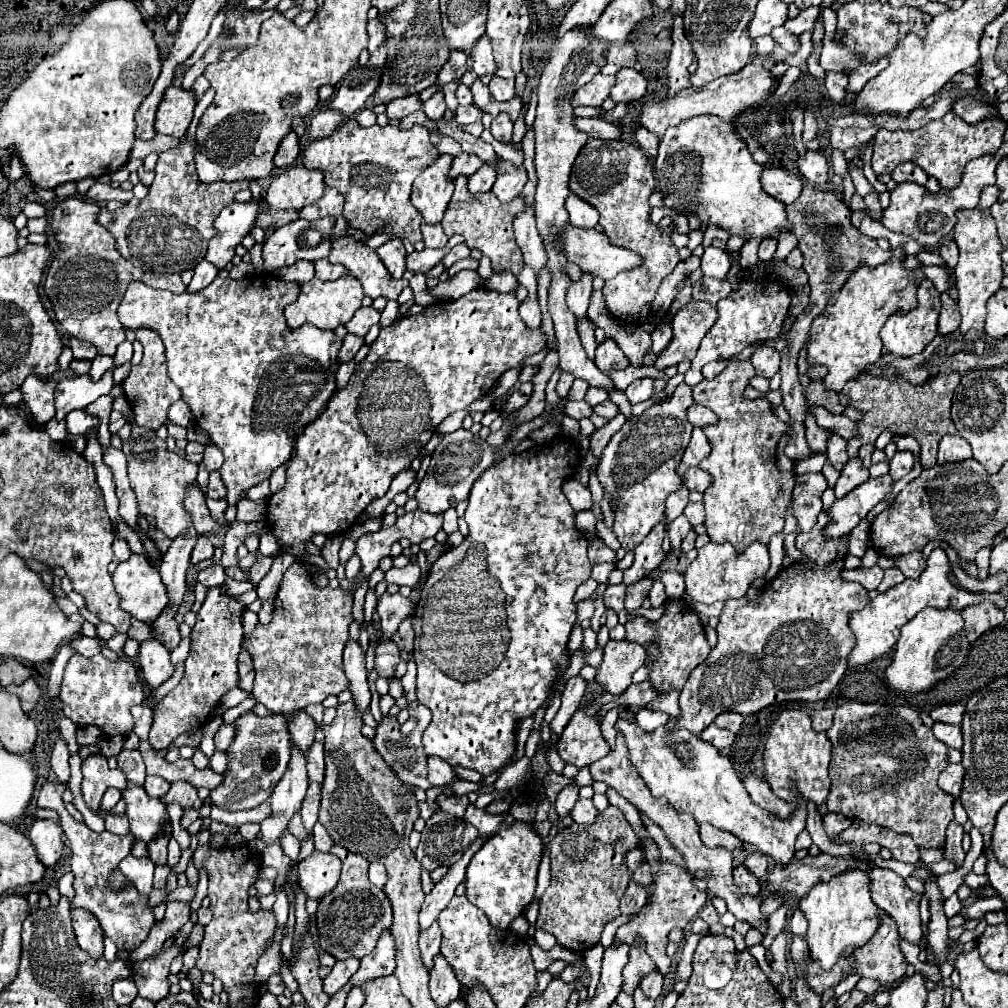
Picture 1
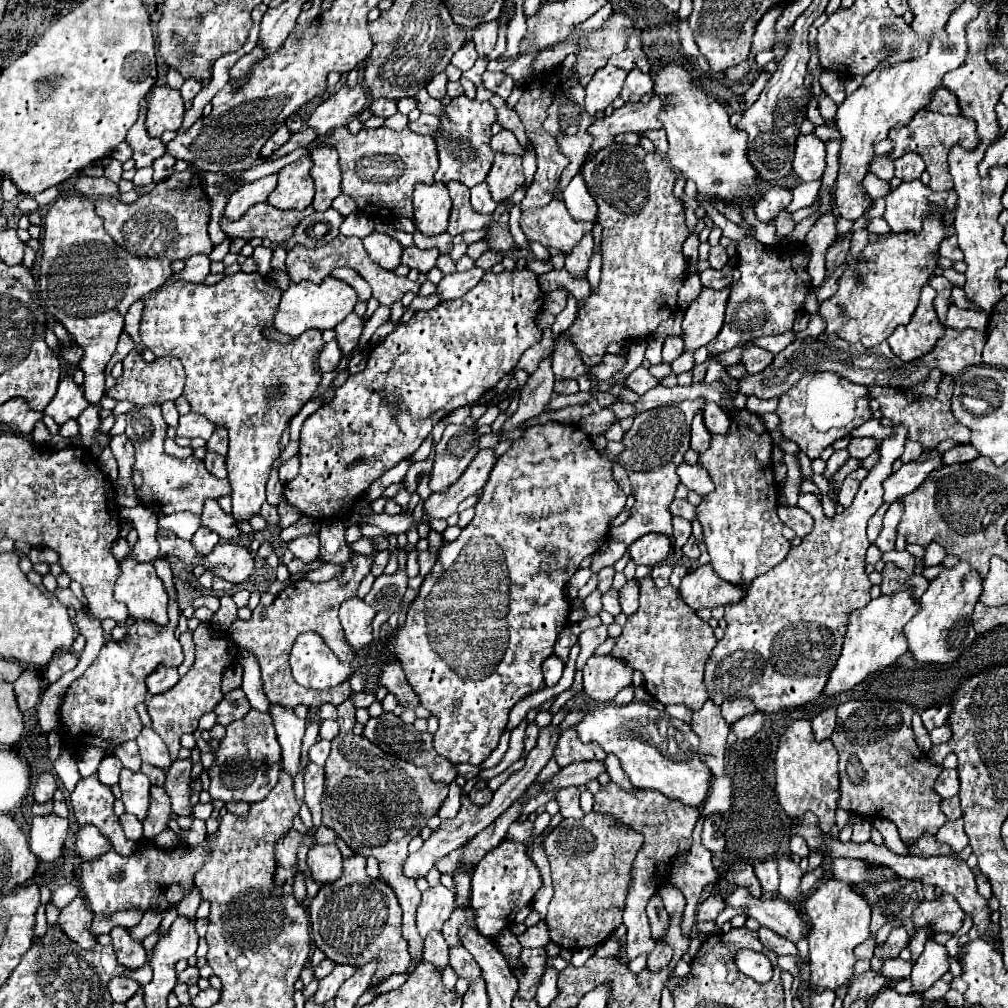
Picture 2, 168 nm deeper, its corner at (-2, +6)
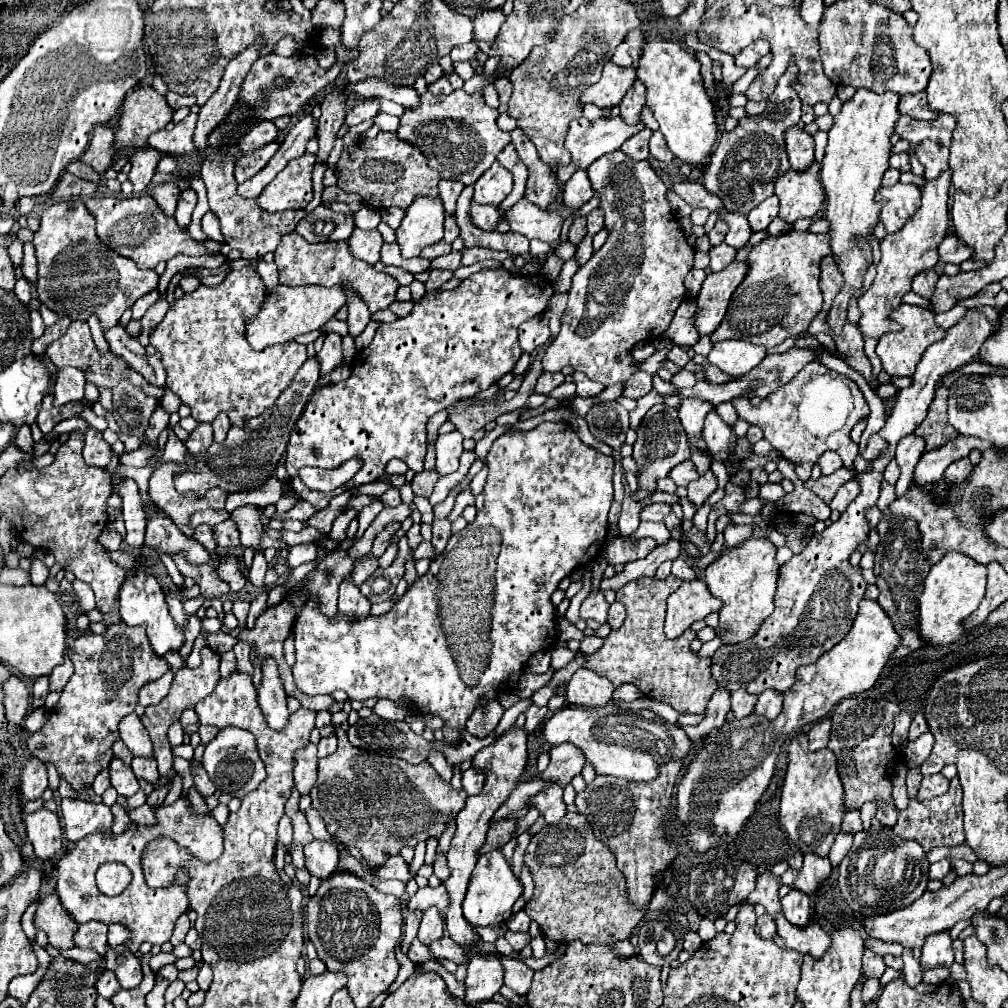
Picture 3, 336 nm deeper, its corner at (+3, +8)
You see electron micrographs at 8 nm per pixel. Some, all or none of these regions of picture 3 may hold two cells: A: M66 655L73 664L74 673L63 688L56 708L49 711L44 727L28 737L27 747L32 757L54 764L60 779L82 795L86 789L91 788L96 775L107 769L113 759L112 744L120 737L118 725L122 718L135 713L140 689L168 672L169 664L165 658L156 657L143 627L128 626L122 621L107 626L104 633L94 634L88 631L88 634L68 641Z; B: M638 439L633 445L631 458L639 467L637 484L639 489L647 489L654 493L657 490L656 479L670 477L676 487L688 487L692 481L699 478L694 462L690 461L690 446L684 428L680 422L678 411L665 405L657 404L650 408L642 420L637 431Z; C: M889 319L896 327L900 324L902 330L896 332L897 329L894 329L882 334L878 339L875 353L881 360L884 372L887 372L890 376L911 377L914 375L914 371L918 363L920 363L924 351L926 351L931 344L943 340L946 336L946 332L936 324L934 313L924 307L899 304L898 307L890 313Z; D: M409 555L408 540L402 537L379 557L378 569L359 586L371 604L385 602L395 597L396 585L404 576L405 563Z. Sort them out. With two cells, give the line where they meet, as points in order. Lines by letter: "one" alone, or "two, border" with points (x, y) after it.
A: one
B: two, border (689, 460), (686, 459), (677, 463), (667, 473), (668, 476)
C: one
D: two, border (397, 543), (398, 549), (393, 562), (388, 566), (378, 567)

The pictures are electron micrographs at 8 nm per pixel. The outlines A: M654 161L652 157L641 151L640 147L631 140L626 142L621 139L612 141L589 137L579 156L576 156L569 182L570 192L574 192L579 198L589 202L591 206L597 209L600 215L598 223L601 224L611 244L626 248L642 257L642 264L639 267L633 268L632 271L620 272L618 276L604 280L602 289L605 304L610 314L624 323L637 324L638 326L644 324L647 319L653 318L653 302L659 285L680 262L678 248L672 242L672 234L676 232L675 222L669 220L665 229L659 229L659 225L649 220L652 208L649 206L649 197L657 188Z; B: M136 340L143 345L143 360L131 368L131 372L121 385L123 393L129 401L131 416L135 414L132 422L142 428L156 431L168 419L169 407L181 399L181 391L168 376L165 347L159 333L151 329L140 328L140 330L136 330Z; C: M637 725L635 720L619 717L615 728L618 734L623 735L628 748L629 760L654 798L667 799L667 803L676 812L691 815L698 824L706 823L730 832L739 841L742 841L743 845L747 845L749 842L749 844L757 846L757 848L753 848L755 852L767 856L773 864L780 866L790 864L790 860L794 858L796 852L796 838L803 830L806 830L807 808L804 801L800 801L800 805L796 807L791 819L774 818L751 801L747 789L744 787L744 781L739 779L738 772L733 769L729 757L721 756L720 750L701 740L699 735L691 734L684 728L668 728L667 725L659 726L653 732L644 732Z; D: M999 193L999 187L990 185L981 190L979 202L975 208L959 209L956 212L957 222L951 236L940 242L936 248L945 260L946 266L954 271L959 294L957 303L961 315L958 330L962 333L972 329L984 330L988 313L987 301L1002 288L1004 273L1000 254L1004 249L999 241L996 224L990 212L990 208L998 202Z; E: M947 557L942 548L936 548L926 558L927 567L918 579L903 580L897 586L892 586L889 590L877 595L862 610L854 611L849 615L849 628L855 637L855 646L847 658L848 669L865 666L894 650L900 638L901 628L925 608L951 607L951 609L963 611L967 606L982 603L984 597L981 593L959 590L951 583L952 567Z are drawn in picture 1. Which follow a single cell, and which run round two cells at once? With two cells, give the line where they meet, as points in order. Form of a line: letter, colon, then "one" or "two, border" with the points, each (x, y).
A: one
B: one
C: one
D: two, border (951, 237), (959, 252), (953, 270)
E: one

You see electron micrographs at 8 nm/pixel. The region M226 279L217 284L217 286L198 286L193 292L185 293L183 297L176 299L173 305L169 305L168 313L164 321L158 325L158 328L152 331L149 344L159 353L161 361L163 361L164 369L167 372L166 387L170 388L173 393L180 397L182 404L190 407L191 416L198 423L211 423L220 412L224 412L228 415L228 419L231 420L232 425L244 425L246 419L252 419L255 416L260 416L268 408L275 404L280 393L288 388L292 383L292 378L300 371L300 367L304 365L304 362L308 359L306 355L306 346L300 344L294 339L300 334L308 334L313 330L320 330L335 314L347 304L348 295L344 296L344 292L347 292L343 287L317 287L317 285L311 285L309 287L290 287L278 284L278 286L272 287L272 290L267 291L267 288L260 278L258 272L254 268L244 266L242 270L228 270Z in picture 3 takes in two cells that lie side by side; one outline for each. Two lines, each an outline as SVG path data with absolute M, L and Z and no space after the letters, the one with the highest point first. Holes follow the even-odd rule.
M254 268L228 270L226 279L217 286L198 286L169 305L168 313L158 328L152 331L149 344L159 353L167 372L166 387L190 407L198 423L211 423L220 412L228 415L232 425L244 425L246 419L260 416L275 404L280 393L292 383L292 378L308 359L306 346L296 341L274 344L264 351L252 351L245 339L245 321L259 312L267 288Z
M278 284L267 291L259 312L245 321L245 339L252 351L261 352L274 344L294 341L300 334L320 330L347 304L348 295L343 287L290 287Z

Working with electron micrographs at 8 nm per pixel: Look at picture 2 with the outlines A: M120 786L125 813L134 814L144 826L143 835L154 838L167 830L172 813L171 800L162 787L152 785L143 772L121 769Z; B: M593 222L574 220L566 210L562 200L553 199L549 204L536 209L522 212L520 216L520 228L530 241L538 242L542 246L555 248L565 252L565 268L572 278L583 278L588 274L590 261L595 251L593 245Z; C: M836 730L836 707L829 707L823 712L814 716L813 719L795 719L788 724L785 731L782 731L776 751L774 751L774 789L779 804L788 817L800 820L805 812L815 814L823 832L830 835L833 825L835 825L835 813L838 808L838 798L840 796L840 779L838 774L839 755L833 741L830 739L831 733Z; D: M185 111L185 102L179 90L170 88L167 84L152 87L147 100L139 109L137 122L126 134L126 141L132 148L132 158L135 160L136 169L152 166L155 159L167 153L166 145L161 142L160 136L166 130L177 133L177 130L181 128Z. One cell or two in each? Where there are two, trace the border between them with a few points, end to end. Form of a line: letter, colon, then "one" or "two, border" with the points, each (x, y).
A: two, border (152, 785), (149, 791), (148, 809), (142, 822)
B: two, border (590, 233), (578, 245), (567, 255)
C: two, border (812, 720), (811, 729), (813, 735), (818, 740), (829, 739)
D: two, border (144, 103), (146, 108), (146, 131), (150, 135), (159, 137)

